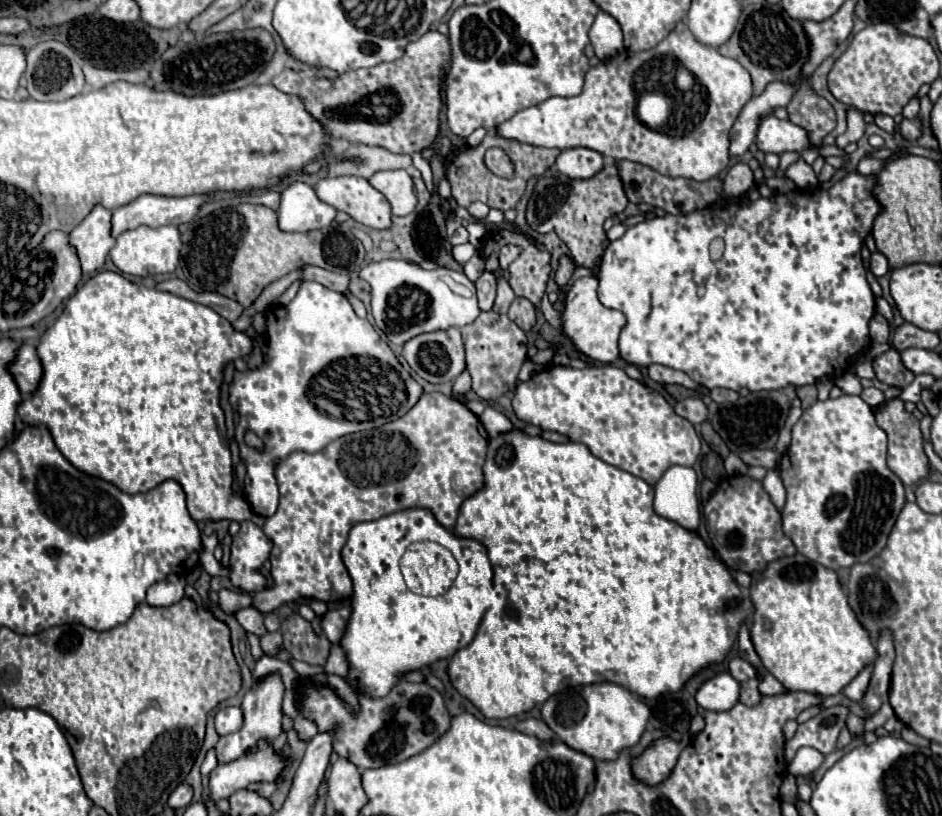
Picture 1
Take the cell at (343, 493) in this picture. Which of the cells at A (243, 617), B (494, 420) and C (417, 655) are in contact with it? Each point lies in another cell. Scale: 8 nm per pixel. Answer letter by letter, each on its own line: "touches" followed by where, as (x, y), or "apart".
A: touches (258, 610)
B: touches (484, 427)
C: touches (379, 519)

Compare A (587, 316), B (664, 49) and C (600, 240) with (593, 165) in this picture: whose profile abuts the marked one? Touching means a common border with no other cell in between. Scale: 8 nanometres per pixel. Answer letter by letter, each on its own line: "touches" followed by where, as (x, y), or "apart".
A: apart
B: touches (585, 147)
C: touches (582, 178)

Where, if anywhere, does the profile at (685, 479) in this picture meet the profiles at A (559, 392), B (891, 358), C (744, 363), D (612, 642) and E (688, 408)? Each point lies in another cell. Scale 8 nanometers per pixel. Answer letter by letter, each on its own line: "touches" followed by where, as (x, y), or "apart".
A: touches (671, 467)
B: apart
C: apart
D: touches (666, 517)
E: apart

